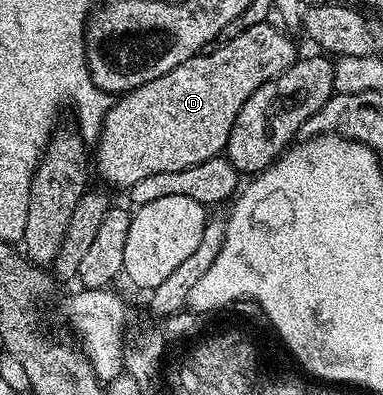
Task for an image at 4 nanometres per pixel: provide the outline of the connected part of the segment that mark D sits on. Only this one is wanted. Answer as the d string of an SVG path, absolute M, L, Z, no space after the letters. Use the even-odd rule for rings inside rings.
M266 21L246 28L243 32L237 33L232 39L222 41L200 54L189 57L189 61L181 61L181 65L169 69L169 73L165 73L148 83L142 83L139 87L135 87L129 92L120 94L112 102L111 108L107 110L107 115L103 118L103 128L100 129L99 138L93 147L93 167L94 170L95 167L99 170L100 177L111 187L130 189L137 181L141 181L141 177L149 177L153 173L189 169L193 165L201 165L201 161L209 161L222 156L227 149L229 133L233 129L233 121L237 121L237 113L241 113L241 105L245 105L245 101L249 101L249 97L253 97L253 93L257 93L257 89L261 89L261 85L273 81L273 77L285 73L285 69L289 69L295 64L297 52L295 52L294 45L291 44L290 37L282 35L277 28L270 27L270 25L271 23Z

